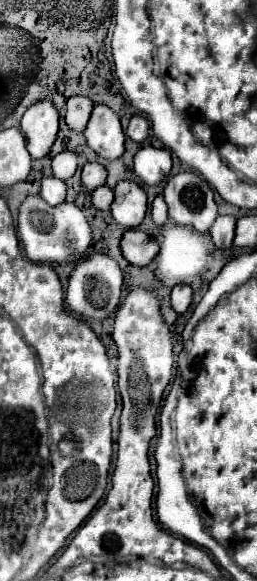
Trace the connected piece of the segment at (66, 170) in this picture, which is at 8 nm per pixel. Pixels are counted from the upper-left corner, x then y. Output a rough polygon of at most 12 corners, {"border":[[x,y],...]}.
{"border":[[62,151],[52,159],[52,175],[66,181],[74,175],[78,155]]}

